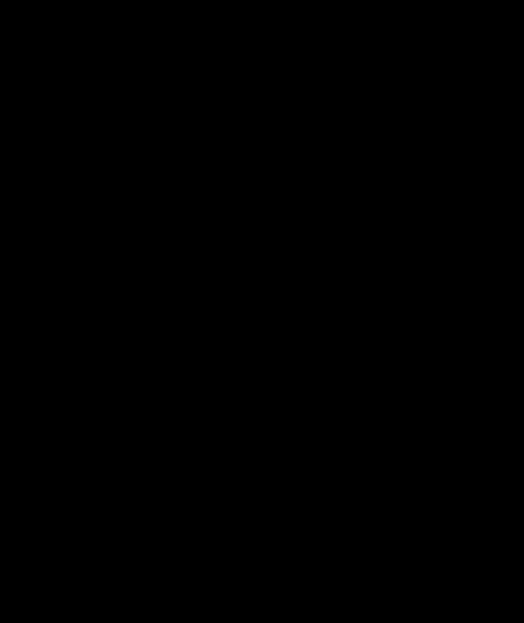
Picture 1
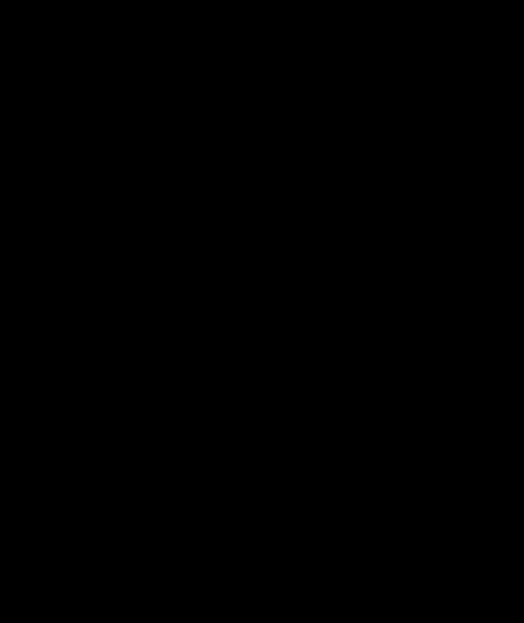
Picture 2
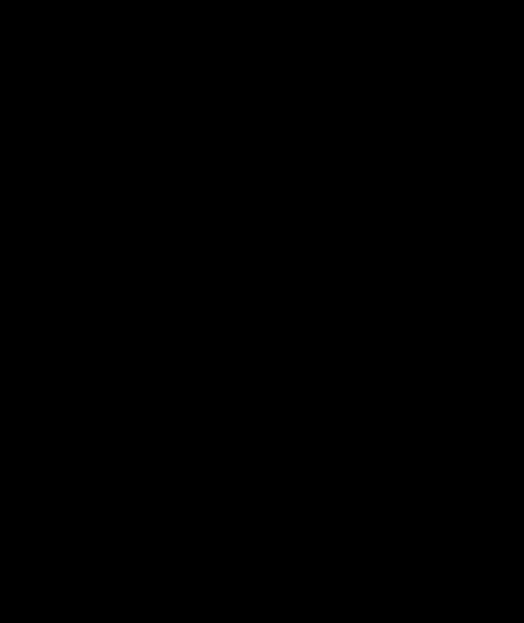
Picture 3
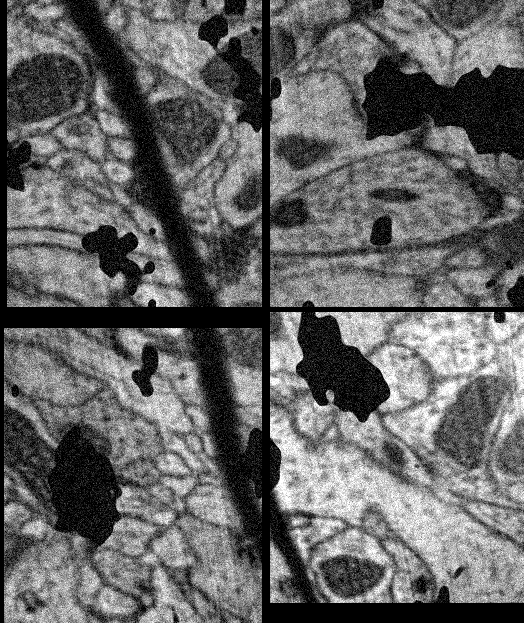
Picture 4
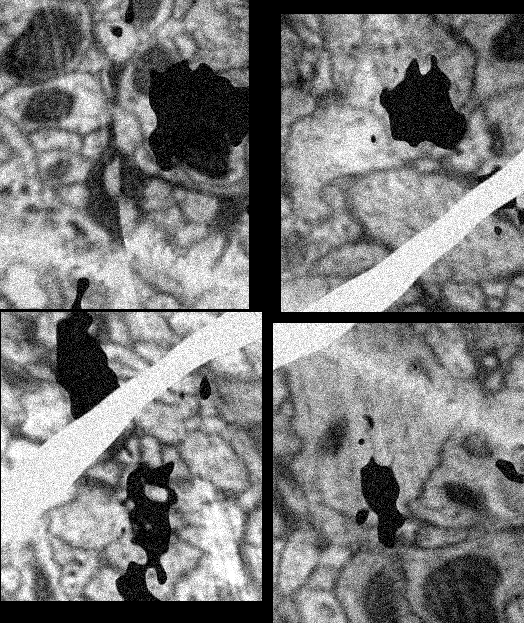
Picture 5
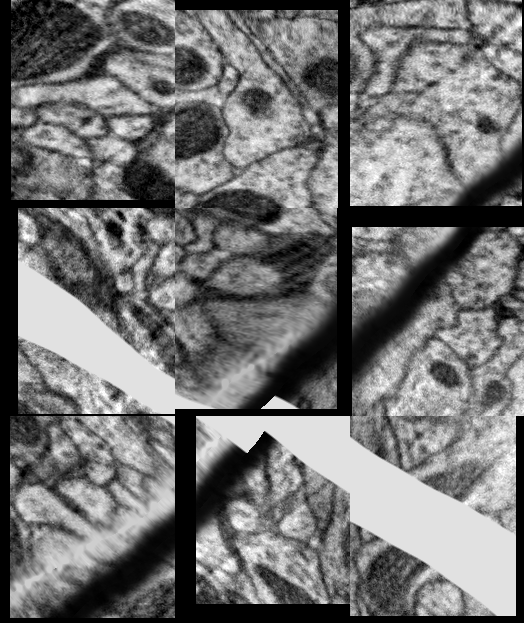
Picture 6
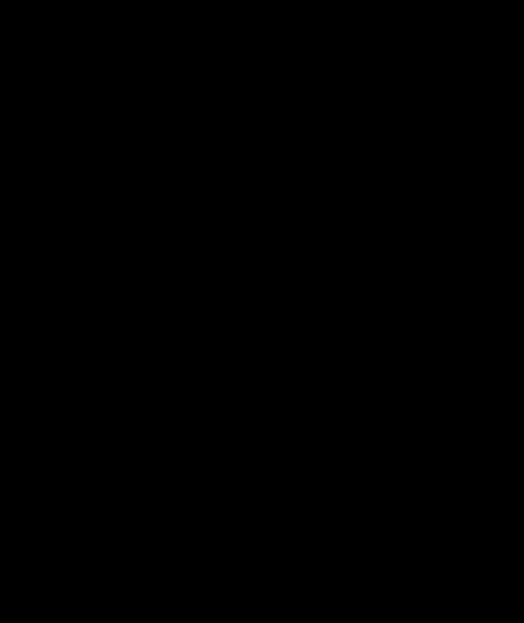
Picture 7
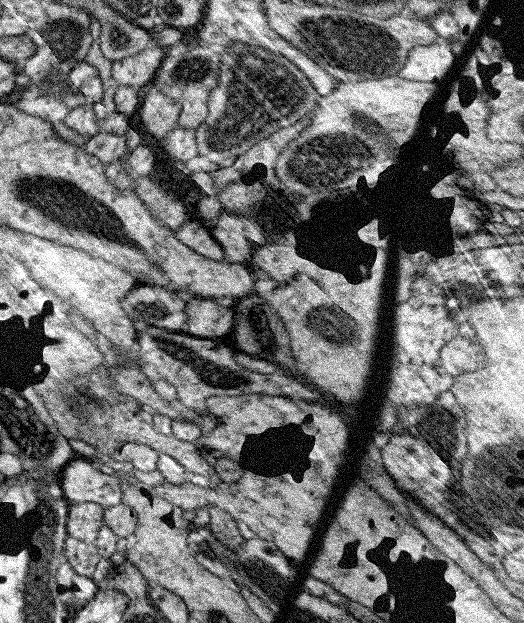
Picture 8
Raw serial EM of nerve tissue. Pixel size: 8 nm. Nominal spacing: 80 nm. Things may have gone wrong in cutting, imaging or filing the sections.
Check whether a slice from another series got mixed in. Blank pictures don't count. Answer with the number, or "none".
none

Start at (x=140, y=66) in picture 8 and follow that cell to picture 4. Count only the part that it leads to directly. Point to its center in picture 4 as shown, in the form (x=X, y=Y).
(x=113, y=125)

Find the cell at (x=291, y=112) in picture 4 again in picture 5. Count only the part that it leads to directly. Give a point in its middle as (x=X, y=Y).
(x=338, y=141)

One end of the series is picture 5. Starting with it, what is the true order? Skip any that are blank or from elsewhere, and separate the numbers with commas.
5, 6, 4, 8

